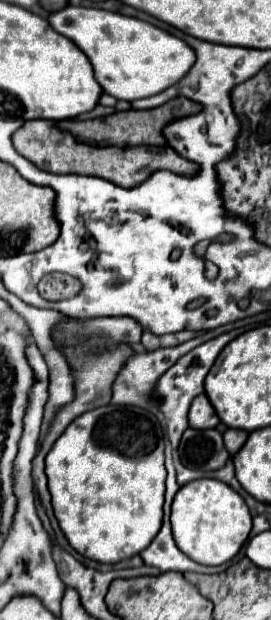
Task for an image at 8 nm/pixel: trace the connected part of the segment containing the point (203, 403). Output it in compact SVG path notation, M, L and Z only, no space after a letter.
M198 395L192 401L188 419L190 419L190 427L192 429L214 429L220 423L220 419L214 413L214 407L210 405L210 401L208 401L206 395Z

